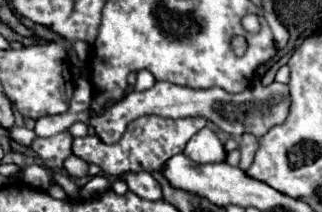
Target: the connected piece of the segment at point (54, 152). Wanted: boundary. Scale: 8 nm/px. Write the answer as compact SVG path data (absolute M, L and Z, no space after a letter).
M62 131L48 139L36 137L30 149L44 161L48 171L62 169L64 161L72 155L72 135L68 135L68 131Z

